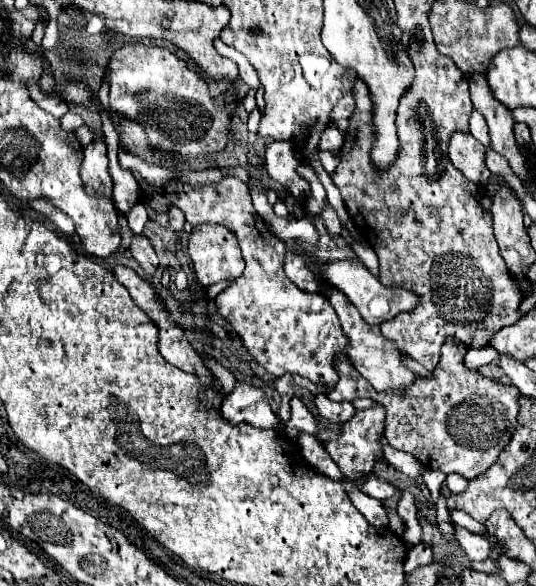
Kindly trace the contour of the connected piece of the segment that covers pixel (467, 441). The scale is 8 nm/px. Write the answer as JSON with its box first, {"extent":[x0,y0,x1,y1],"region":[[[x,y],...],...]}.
{"extent":[327,340,519,480],"region":[[[447,340],[441,346],[441,360],[439,360],[437,368],[431,372],[431,376],[417,376],[417,380],[413,380],[411,388],[405,388],[405,392],[373,392],[373,388],[369,388],[369,384],[365,384],[365,378],[359,372],[355,372],[355,368],[349,364],[349,358],[345,354],[335,356],[333,366],[339,374],[339,384],[327,392],[327,398],[333,402],[355,400],[355,398],[375,400],[377,404],[381,404],[385,408],[385,414],[387,414],[385,438],[389,440],[391,446],[413,454],[425,468],[435,468],[445,474],[457,472],[471,480],[471,478],[479,476],[481,472],[485,472],[495,462],[499,452],[507,446],[507,442],[511,440],[515,426],[517,426],[519,392],[513,384],[507,386],[507,384],[495,382],[479,372],[465,368],[463,358],[465,358],[467,350],[469,348],[465,348],[465,344]]]}

